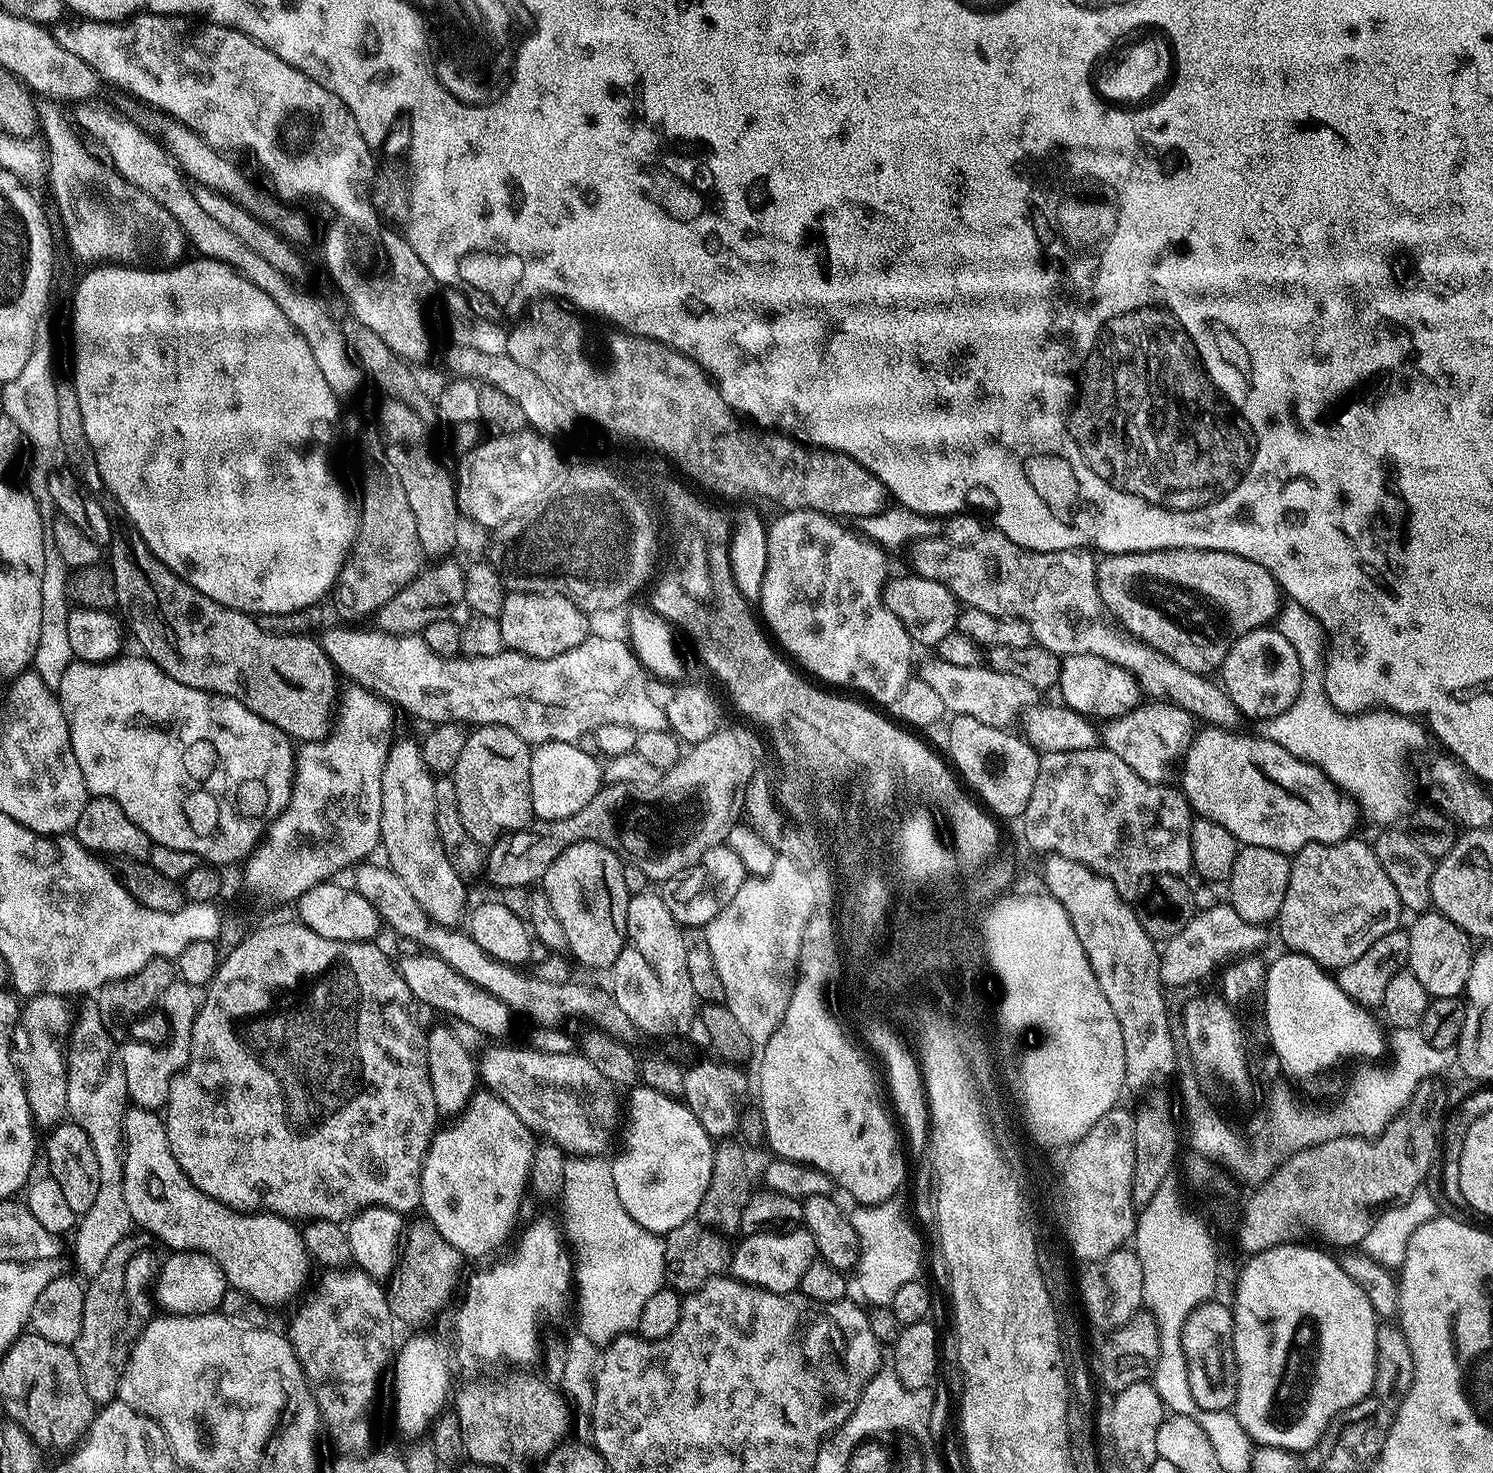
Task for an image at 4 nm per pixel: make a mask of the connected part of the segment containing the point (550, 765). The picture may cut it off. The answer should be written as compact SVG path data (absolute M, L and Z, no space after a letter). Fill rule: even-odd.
M551 740L532 748L530 758L530 794L532 814L536 820L557 820L578 814L602 787L602 764L599 759L586 754L576 742L567 744Z

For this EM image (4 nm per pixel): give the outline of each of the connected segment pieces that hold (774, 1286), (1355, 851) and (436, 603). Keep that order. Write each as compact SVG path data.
M769 1230L754 1232L735 1245L730 1265L731 1275L744 1284L754 1284L771 1292L794 1292L799 1289L806 1266L817 1259L815 1238L807 1230Z
M1349 838L1333 844L1308 844L1291 857L1290 886L1278 917L1284 948L1309 956L1325 970L1339 970L1362 958L1382 934L1401 927L1400 899L1386 878L1375 847Z
M444 558L431 568L425 567L411 582L390 602L380 605L380 609L374 613L375 627L386 634L395 636L414 636L423 633L430 622L449 619L452 607L458 605L464 599L464 568L455 564L455 559Z

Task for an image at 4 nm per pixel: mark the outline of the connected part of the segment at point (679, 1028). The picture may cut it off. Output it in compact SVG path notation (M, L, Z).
M649 890L629 897L627 904L628 938L610 970L610 975L612 975L610 991L618 1006L645 1035L683 1037L688 1034L698 1014L698 1001L691 985L690 974L687 973L686 936L683 930L682 932L680 930L681 923L669 910L667 899L654 892L654 890Z

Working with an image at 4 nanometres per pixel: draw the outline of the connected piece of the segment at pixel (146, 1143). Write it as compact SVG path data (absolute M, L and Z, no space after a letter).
M132 1106L124 1114L124 1134L126 1145L124 1153L124 1197L130 1218L137 1229L160 1240L168 1250L178 1252L201 1252L222 1270L228 1280L229 1288L244 1292L259 1304L273 1306L292 1300L304 1288L304 1279L308 1271L314 1268L314 1261L308 1255L303 1231L293 1221L271 1214L245 1214L227 1208L222 1202L202 1194L198 1186L186 1178L170 1150L168 1135L164 1129L164 1120L159 1111L148 1111L144 1107Z

